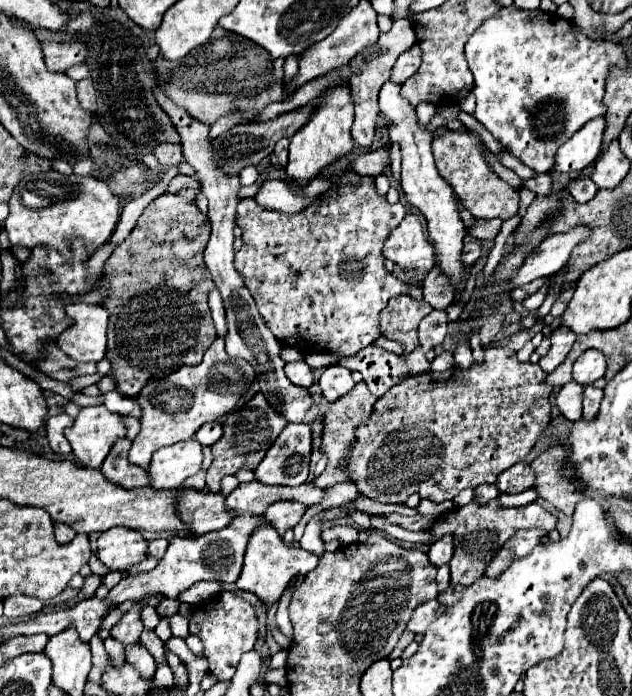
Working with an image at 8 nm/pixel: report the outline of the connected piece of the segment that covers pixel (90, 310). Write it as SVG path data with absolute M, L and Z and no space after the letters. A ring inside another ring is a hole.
M76 303L66 307L74 321L58 339L58 347L76 361L102 361L106 357L108 311L102 305Z

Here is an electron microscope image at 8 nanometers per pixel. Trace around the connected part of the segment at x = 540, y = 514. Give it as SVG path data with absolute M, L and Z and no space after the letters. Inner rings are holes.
M492 499L486 505L472 501L464 507L452 509L448 513L444 513L442 517L438 517L434 527L428 529L428 533L432 535L432 539L428 543L434 543L436 539L440 539L444 535L454 537L454 557L450 561L452 585L466 587L484 575L490 559L518 529L534 529L534 527L552 531L556 527L556 517L538 503L530 503L526 507L502 507L498 499Z

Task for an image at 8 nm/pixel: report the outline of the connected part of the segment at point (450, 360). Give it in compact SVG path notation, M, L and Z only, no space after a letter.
M440 353L434 361L432 361L432 371L446 371L446 369L450 369L454 365L454 357L452 357L452 353Z

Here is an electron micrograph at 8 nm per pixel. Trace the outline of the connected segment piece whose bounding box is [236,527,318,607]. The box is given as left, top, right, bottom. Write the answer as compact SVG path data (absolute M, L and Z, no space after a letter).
M260 527L260 529L256 529L252 533L252 537L248 541L244 567L242 567L242 573L240 573L238 581L236 581L236 587L242 589L242 591L250 591L250 593L258 595L258 599L266 607L270 607L270 605L278 603L278 599L286 591L292 577L296 577L298 573L308 573L316 565L318 565L318 557L314 553L310 553L306 549L290 549L290 547L286 547L282 543L276 529Z

